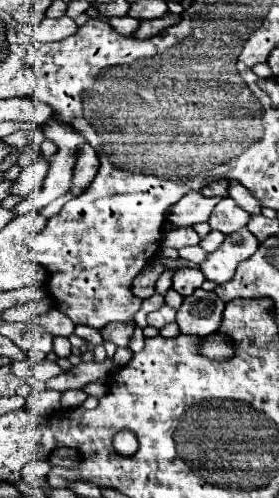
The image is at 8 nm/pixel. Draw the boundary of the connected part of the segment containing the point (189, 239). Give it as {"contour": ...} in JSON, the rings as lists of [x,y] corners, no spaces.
{"contour":[[[173,227],[167,229],[165,237],[163,237],[163,245],[173,247],[173,249],[181,249],[185,245],[199,245],[199,235],[193,231],[193,227]]]}

